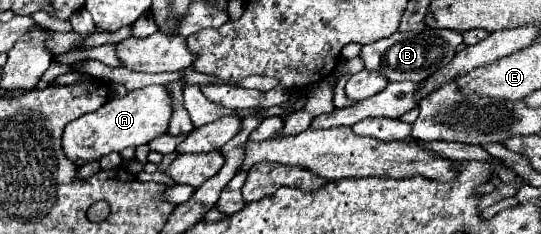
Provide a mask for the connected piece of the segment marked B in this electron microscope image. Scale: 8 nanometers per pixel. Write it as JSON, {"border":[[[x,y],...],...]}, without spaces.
{"border":[[[424,28],[422,32],[396,32],[384,40],[362,46],[360,58],[364,60],[366,70],[378,70],[390,82],[402,82],[402,80],[420,82],[430,74],[434,74],[438,68],[442,68],[442,64],[448,64],[454,58],[456,46],[460,42],[462,34],[456,30]]]}

